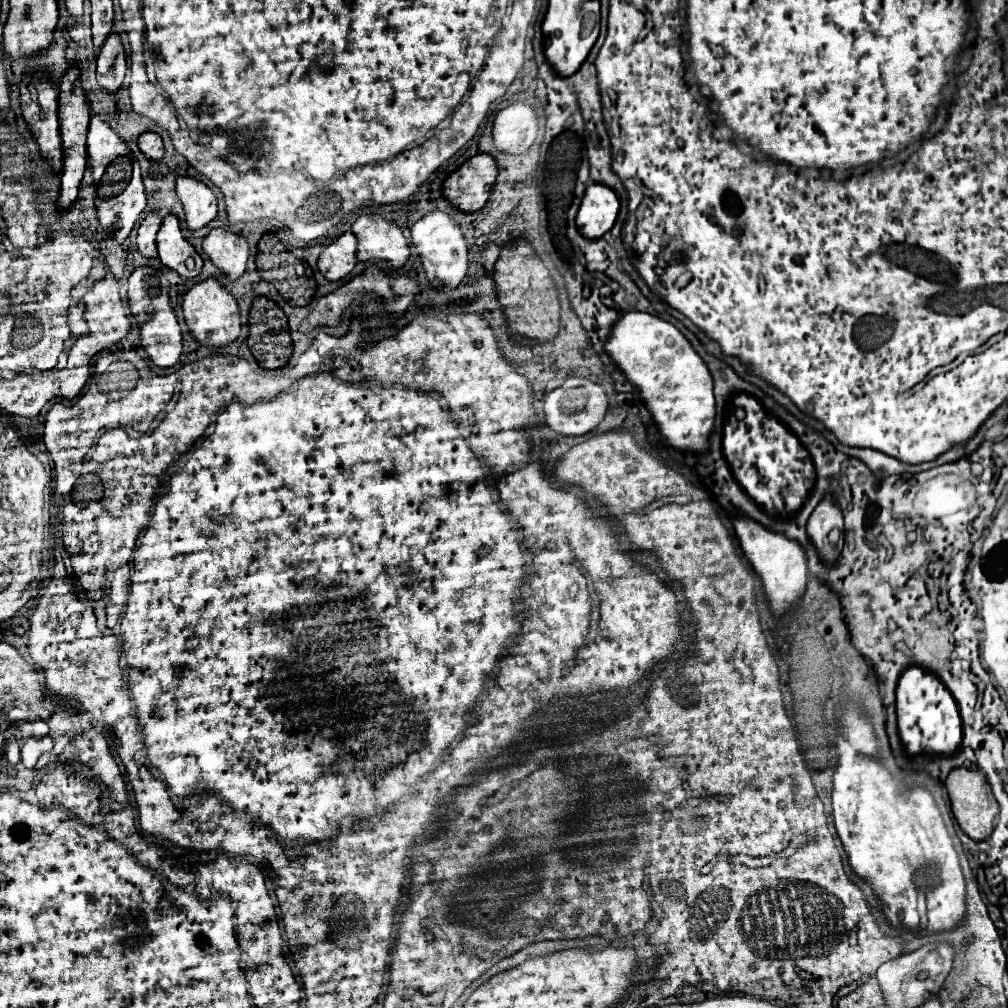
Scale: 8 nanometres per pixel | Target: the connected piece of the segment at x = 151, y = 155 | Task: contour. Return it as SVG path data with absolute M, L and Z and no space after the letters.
M145 132L139 136L137 140L139 144L139 150L153 162L159 162L163 158L163 142L161 142L161 136L155 134L155 132Z

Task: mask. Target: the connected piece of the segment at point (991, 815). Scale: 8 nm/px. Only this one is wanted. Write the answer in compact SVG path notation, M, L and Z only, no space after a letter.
M957 768L949 774L945 788L949 792L953 816L959 822L959 828L975 842L989 840L993 828L995 828L995 816L999 814L999 804L991 792L991 786L985 782L981 770L969 770L969 768Z

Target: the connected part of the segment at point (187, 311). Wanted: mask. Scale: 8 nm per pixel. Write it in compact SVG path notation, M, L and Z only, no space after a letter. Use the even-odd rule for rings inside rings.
M209 278L203 280L199 284L195 284L183 300L183 316L185 322L189 326L189 332L193 334L193 338L205 346L227 346L231 342L235 342L239 338L241 332L241 322L239 322L239 308L237 308L237 300L233 300L231 292L227 292L219 280Z

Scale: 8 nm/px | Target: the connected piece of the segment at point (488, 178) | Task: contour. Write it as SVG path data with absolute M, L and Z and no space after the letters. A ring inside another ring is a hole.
M477 154L447 176L443 182L443 196L461 212L477 212L485 206L497 172L499 168L489 154Z

